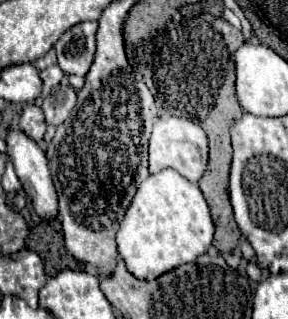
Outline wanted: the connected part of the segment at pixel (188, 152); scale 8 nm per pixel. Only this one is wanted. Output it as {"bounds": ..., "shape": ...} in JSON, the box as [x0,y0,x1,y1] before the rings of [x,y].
{"bounds":[149,115,207,183],"shape":[[[163,115],[159,121],[153,125],[151,139],[149,139],[149,171],[159,173],[161,169],[175,169],[179,171],[185,179],[197,183],[205,171],[207,171],[207,135],[189,118],[173,117],[173,115]]]}

